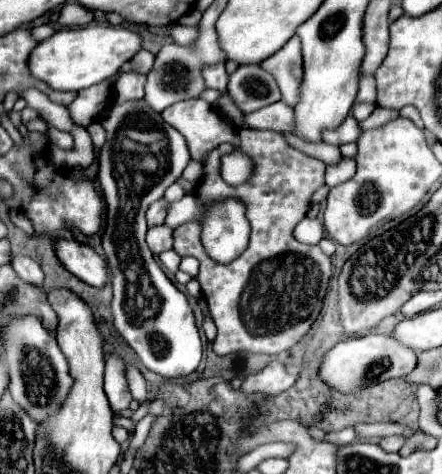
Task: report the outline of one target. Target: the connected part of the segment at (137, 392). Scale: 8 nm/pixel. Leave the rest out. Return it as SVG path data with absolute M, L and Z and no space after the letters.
M127 365L127 381L129 381L129 391L131 391L133 399L139 403L145 403L147 401L147 383L137 367Z

